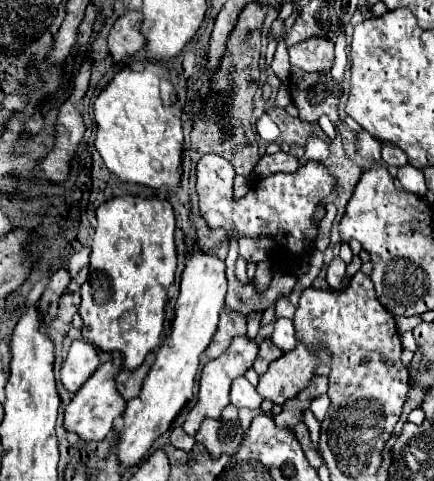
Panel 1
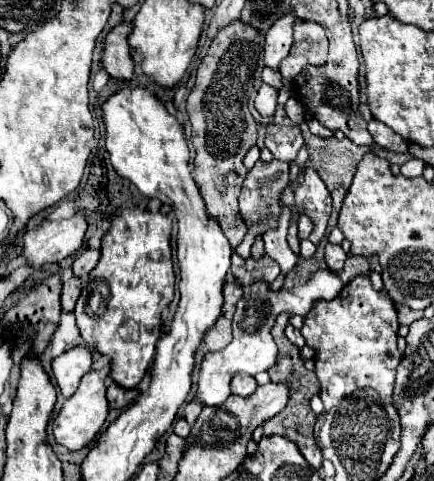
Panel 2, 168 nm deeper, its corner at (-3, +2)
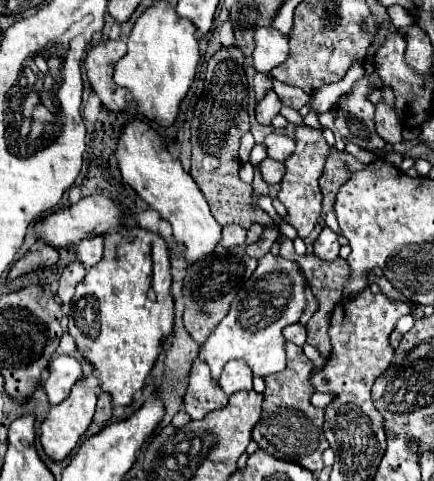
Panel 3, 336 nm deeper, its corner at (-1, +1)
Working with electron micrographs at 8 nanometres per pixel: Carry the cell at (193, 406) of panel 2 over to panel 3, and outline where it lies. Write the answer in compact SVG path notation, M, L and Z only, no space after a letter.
M193 360L191 378L187 392L183 396L183 408L191 418L203 418L207 412L217 410L227 404L227 396L221 388L213 386L209 376L209 366L199 360Z

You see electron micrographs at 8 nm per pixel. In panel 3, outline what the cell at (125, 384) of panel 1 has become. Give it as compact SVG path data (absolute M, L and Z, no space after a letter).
M101 392L97 400L97 412L95 412L95 422L107 422L113 414L113 404L111 404L111 394Z

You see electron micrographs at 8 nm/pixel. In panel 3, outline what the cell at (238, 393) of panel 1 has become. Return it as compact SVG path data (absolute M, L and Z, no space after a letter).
M227 362L225 370L221 374L219 386L227 396L231 396L239 390L251 390L253 388L251 378L253 378L251 370L249 370L249 366L245 366L245 362Z

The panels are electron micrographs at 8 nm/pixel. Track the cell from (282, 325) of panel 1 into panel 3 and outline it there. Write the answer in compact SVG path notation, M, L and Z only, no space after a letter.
M291 324L291 326L287 326L287 328L283 330L283 336L285 336L289 342L293 342L293 344L303 346L303 344L305 344L305 338L307 338L305 326L301 326L301 324Z

